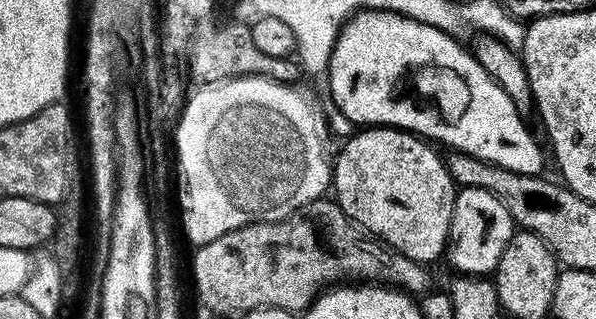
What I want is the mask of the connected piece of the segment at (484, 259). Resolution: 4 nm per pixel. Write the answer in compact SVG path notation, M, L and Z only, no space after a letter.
M462 186L458 189L447 243L447 259L461 276L489 276L494 273L503 250L515 233L511 212L503 208L503 200L491 196L483 188Z

